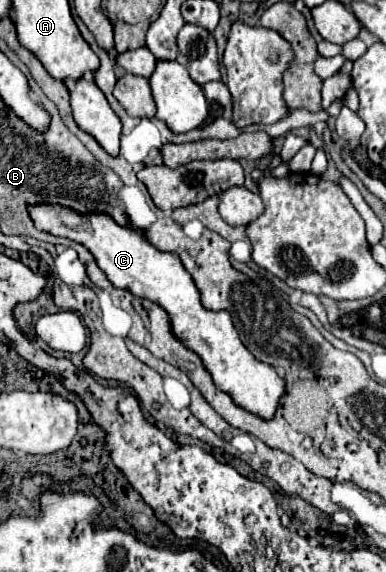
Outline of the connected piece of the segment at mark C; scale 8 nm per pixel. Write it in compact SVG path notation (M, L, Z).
M50 203L28 205L28 213L40 231L82 243L94 255L98 267L106 273L114 287L158 303L168 313L174 335L188 349L202 357L202 363L210 371L216 387L230 393L236 405L260 415L262 419L274 417L278 401L284 395L284 379L274 371L272 365L260 363L244 347L228 311L208 311L202 307L200 291L176 253L164 253L156 249L136 229L118 225L108 213L78 213L76 209Z

